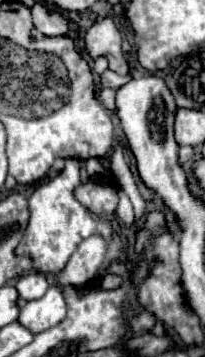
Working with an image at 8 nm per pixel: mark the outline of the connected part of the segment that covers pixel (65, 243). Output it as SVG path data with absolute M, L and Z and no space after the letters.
M75 158L65 160L65 168L53 180L38 186L28 200L29 224L23 240L17 246L17 254L25 254L33 258L33 266L39 272L59 274L85 236L101 234L107 240L111 240L113 234L111 224L93 218L91 212L85 206L81 206L79 200L75 198L75 188L79 184L79 170L81 170L79 160Z

